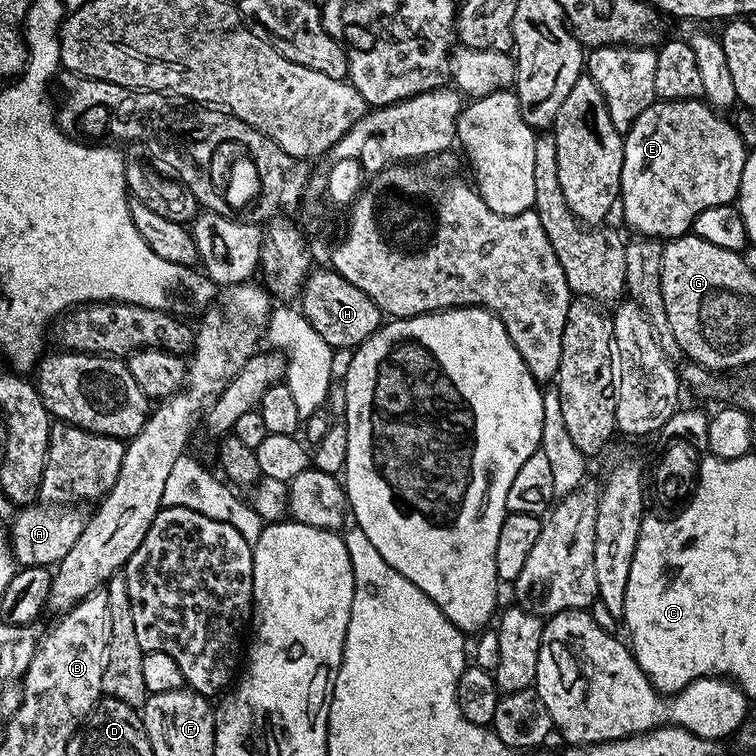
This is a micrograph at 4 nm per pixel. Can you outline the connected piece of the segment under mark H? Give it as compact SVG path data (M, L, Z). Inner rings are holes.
M317 267L308 277L308 283L302 289L302 311L305 318L326 338L326 342L331 348L351 348L353 350L360 347L366 338L370 338L382 323L382 313L380 307L358 286L346 282L346 278L339 276L331 267Z

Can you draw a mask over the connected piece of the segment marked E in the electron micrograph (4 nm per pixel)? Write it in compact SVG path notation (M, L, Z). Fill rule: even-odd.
M703 99L699 100L657 100L642 114L638 114L638 122L624 136L624 157L622 158L622 178L620 179L620 198L619 207L624 207L624 220L633 228L633 233L639 234L644 238L655 238L661 242L673 240L676 236L686 236L692 231L692 223L702 214L702 210L710 210L710 206L722 206L731 204L739 197L740 183L742 174L748 166L749 149L744 144L735 123L731 119L725 118L721 113L705 103Z

